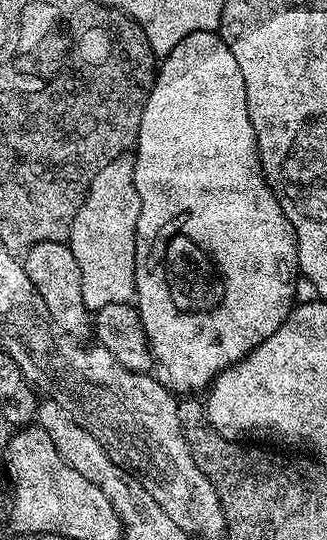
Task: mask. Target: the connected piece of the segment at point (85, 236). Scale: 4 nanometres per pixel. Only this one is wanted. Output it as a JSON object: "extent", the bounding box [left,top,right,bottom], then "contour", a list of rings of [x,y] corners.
{"extent":[67,154,139,310],"contour":[[[126,154],[117,156],[89,184],[89,192],[85,196],[79,214],[73,220],[73,229],[69,231],[67,241],[69,249],[75,254],[75,262],[79,262],[81,281],[83,282],[83,302],[91,310],[111,306],[111,302],[130,303],[134,299],[135,286],[135,242],[137,241],[137,223],[139,222],[139,194],[135,190],[133,177],[133,156]]]}

